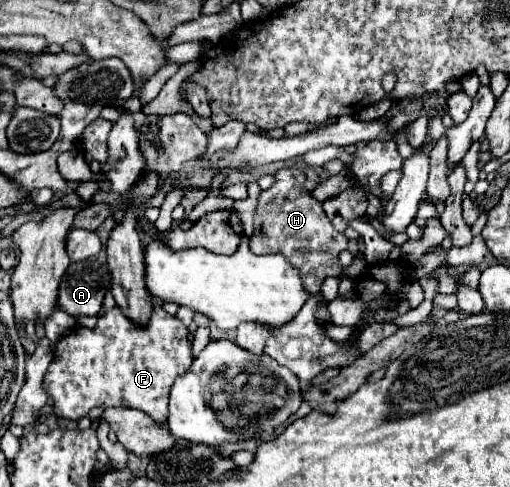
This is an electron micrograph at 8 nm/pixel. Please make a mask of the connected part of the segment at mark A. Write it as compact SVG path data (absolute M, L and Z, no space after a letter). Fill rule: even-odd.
M98 258L72 262L58 286L58 308L72 318L98 316L112 278L108 264Z

